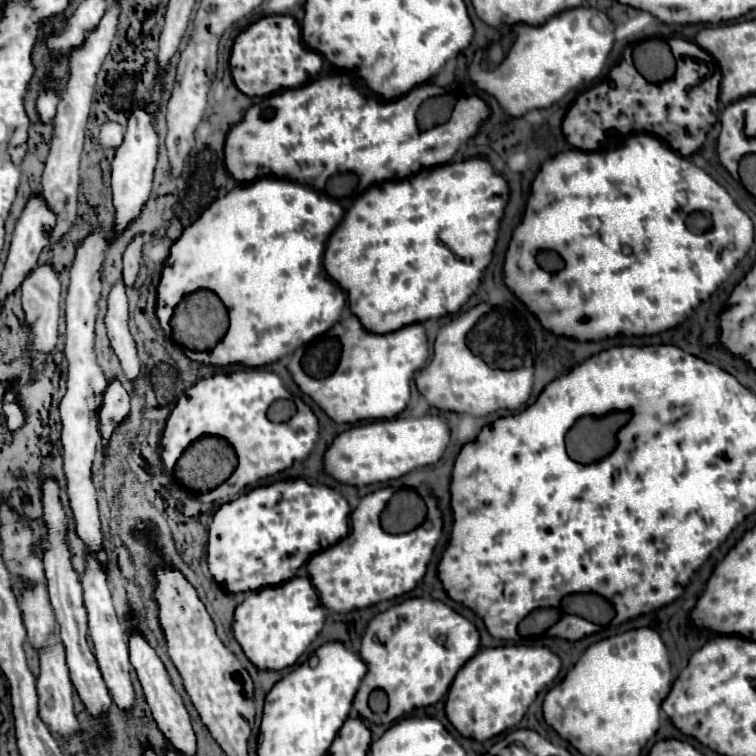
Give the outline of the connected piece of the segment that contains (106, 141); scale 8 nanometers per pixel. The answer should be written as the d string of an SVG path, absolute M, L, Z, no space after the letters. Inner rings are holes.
M105 123L101 127L101 135L99 135L99 141L103 147L113 147L117 149L121 143L123 143L123 133L125 133L125 127L121 127L119 123Z

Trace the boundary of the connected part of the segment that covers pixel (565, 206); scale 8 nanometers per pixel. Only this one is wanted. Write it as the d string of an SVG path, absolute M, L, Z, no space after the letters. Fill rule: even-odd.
M641 133L641 135L633 135L623 147L613 147L607 151L569 149L563 153L557 153L555 157L547 159L541 165L539 173L531 183L531 193L527 199L523 221L513 231L513 237L505 255L503 277L511 293L527 305L527 309L539 319L539 323L547 331L553 331L555 335L571 337L575 341L599 341L615 335L655 335L679 325L701 301L705 301L729 277L735 265L745 257L751 243L753 243L753 223L735 205L731 195L719 183L715 183L703 169L695 167L689 158L673 153L667 145L661 145L661 141L657 141L653 135ZM691 211L707 213L713 219L713 229L701 235L691 233L685 227L685 217L683 217Z

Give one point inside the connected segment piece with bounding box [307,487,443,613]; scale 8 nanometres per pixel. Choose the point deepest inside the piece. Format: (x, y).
(353, 574)

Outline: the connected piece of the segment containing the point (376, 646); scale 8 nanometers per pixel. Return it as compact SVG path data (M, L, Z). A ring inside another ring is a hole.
M413 597L413 599L405 599L399 605L393 605L391 609L373 617L369 621L369 625L365 627L363 637L361 637L359 655L361 655L363 663L367 665L367 675L363 677L361 687L359 687L355 701L353 701L355 713L363 721L371 721L375 724L391 724L405 713L411 713L415 709L437 703L447 693L457 671L477 653L477 647L479 647L479 633L477 633L475 625L471 621L467 621L465 617L461 617L459 613L455 613L451 607L443 605L441 601ZM375 689L383 689L389 697L389 709L385 712L384 717L383 715L381 717L373 715L369 705L367 705L367 699Z

